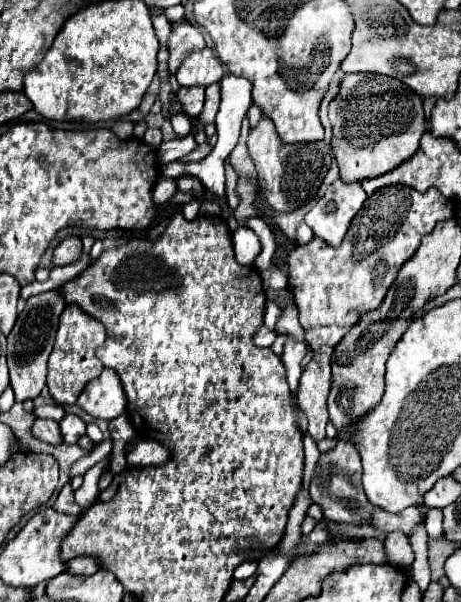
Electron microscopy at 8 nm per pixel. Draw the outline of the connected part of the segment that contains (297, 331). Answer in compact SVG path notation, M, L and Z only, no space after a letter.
M282 306L282 316L280 316L278 324L276 324L276 332L282 334L284 330L288 334L292 334L296 340L300 340L300 342L306 344L306 338L304 338L306 332L304 332L304 328L298 322L298 310L296 310L296 306Z

